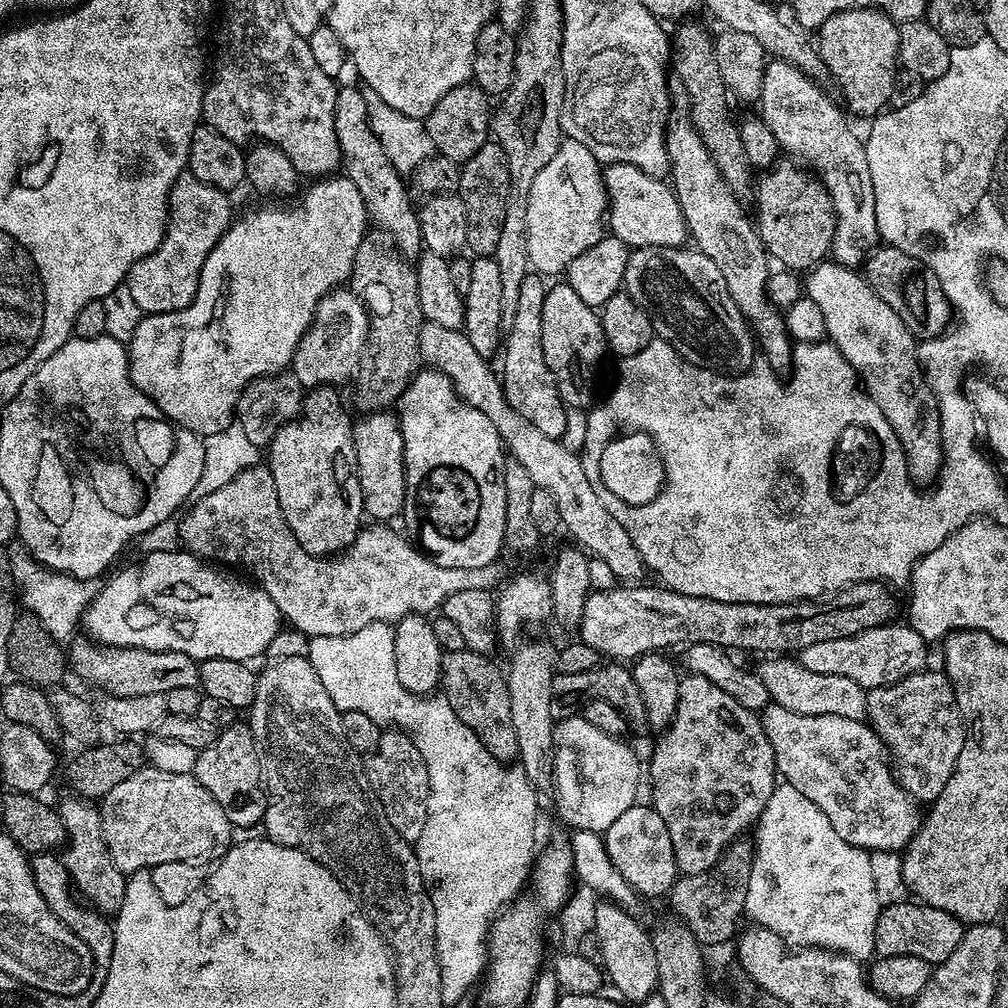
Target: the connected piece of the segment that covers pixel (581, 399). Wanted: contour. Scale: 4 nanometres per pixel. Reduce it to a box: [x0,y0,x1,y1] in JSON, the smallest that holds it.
[542,282,606,409]

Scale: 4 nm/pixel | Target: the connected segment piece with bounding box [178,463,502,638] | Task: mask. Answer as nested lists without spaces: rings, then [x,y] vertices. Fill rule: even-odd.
[[[263,463],[242,470],[233,480],[226,482],[226,486],[203,493],[199,498],[201,500],[196,505],[193,503],[187,509],[188,517],[184,524],[182,520],[178,528],[183,547],[192,555],[209,562],[219,562],[224,566],[237,564],[238,567],[245,568],[249,572],[247,575],[266,594],[270,594],[270,598],[274,598],[281,617],[287,623],[289,620],[298,631],[305,632],[305,637],[308,638],[345,636],[354,634],[354,630],[362,630],[362,626],[370,626],[370,622],[397,622],[412,613],[432,614],[441,607],[448,595],[455,594],[458,590],[489,591],[495,589],[502,580],[499,563],[487,564],[481,568],[438,566],[438,562],[424,555],[407,535],[399,536],[392,526],[384,522],[369,523],[369,528],[368,525],[361,527],[360,533],[356,535],[356,543],[337,555],[311,556],[302,548],[298,538],[294,538],[278,502],[274,474]]]

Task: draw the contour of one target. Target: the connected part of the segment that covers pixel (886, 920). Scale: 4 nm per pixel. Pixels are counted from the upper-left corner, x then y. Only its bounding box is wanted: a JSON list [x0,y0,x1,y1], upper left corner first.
[874,898,965,966]

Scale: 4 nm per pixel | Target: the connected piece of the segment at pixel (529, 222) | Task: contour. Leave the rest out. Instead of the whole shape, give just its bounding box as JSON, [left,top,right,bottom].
[526,139,608,278]

